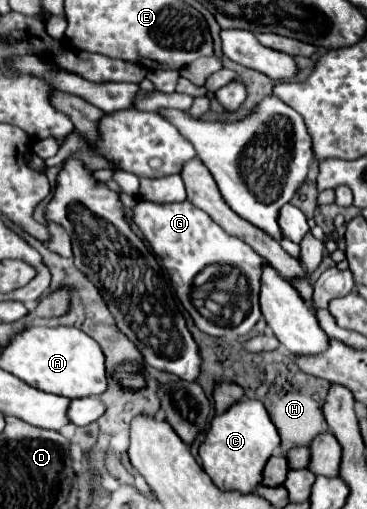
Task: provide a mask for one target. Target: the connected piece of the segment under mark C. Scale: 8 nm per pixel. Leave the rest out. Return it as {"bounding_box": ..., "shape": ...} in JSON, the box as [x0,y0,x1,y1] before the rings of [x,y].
{"bounding_box":[199,399,279,493],"shape":[[[243,399],[235,403],[227,413],[217,415],[211,423],[205,443],[199,447],[203,469],[221,491],[251,493],[263,479],[263,467],[273,451],[279,447],[279,433],[269,419],[261,401]]]}

